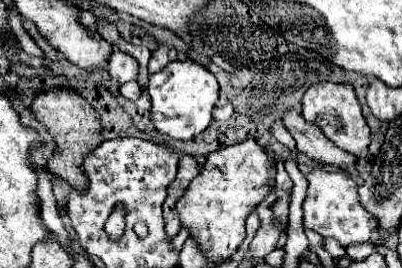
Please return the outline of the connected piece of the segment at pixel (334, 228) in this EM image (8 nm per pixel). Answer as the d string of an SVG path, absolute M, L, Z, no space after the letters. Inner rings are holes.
M313 169L305 177L309 181L303 201L305 227L321 233L323 237L337 239L343 247L347 247L349 243L363 243L371 239L371 233L377 229L379 221L361 205L357 195L359 185L355 179L351 179L347 173L329 173L323 169Z

